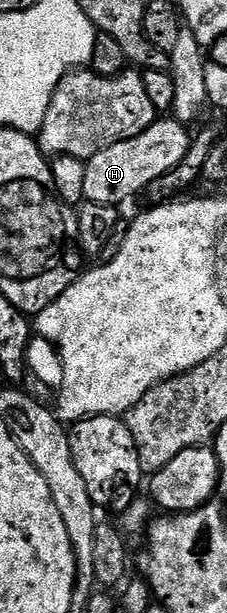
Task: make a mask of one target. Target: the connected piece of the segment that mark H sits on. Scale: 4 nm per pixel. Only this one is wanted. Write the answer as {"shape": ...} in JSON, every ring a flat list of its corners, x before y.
{"shape":[[164,116,153,122,146,132,134,136,130,140,122,140,118,144,110,144,110,148,102,148,86,162,85,199,98,204,119,207,120,202,128,202,135,194,143,195,148,185,170,172,172,164,172,123,175,117]]}

